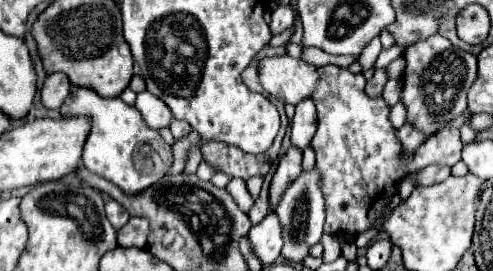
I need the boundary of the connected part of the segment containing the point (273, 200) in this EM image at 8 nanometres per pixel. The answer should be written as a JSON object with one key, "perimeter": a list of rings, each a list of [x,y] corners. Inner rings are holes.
{"perimeter":[[[289,148],[287,154],[279,160],[277,172],[273,176],[271,188],[269,188],[269,206],[271,210],[277,208],[277,196],[281,196],[283,188],[289,186],[297,174],[301,174],[301,152],[297,148]]]}

